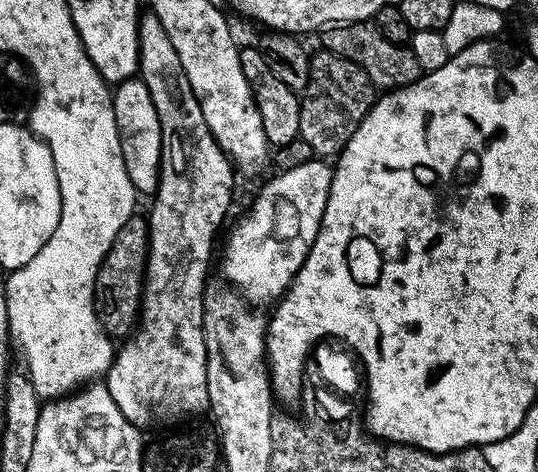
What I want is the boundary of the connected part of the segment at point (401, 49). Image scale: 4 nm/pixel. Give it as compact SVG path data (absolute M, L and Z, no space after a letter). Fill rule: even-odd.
M372 20L351 21L344 25L335 25L326 28L320 37L322 41L320 44L326 50L350 60L351 63L358 64L378 90L402 89L423 76L423 70L419 67L419 59L415 59L412 48L391 43L391 39L381 34Z

